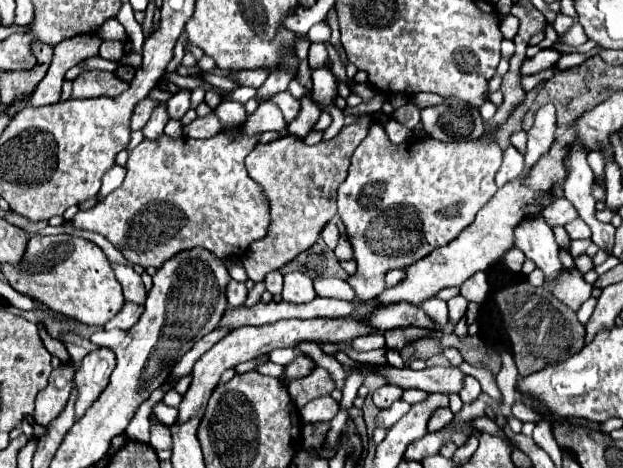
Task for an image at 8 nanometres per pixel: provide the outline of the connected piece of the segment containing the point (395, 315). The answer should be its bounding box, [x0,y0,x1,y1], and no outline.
[369,303,453,333]

